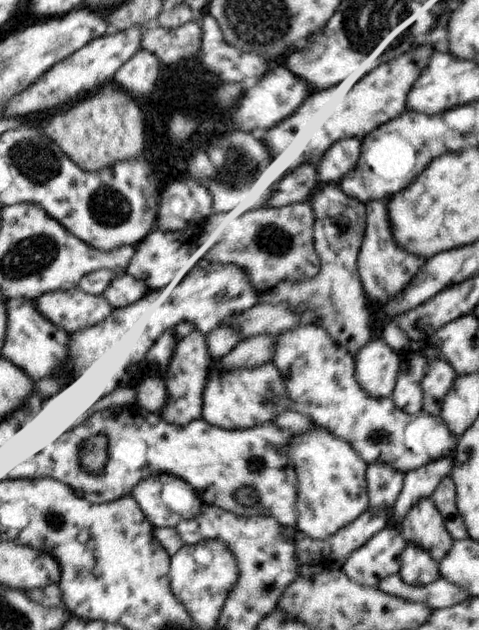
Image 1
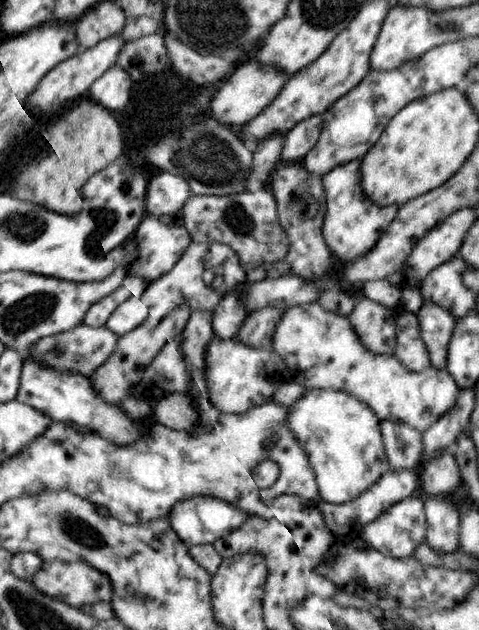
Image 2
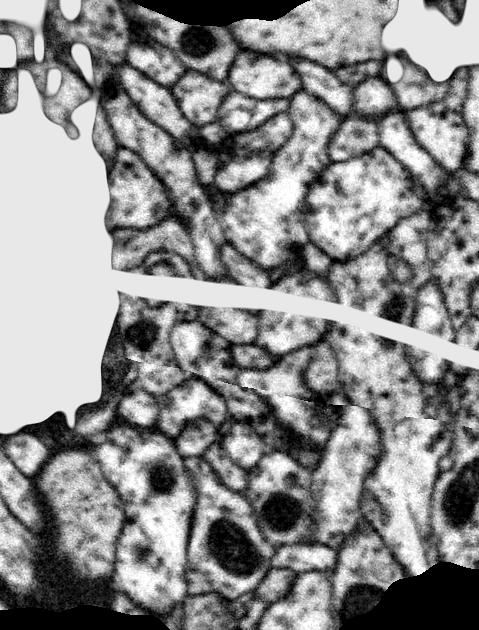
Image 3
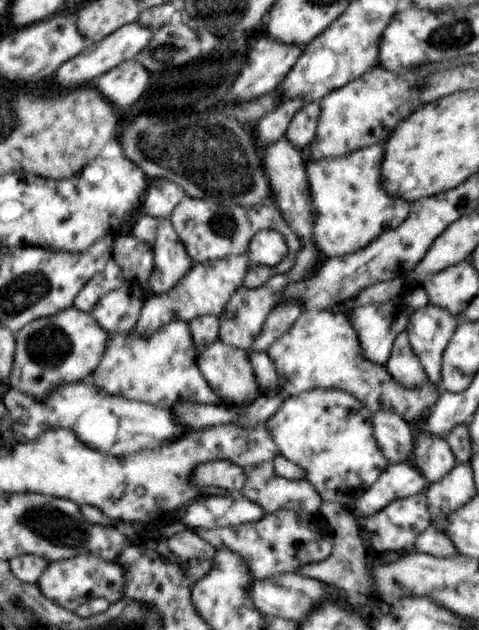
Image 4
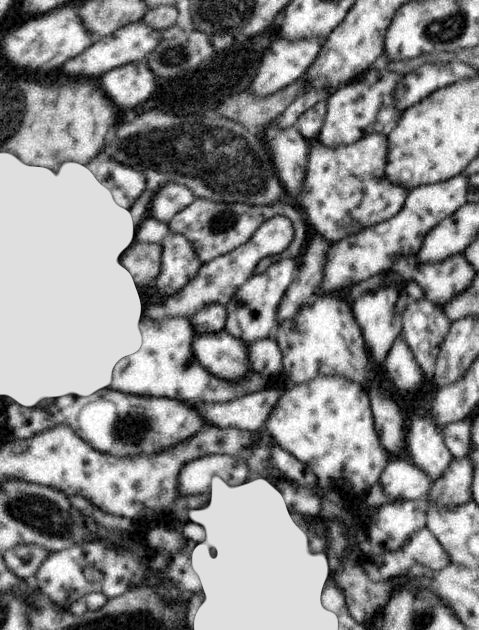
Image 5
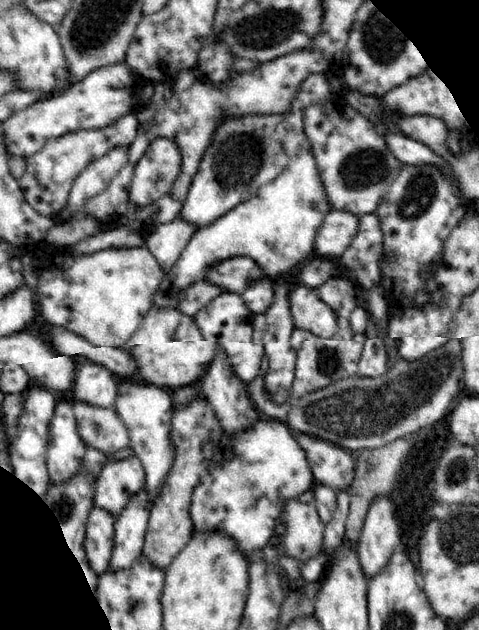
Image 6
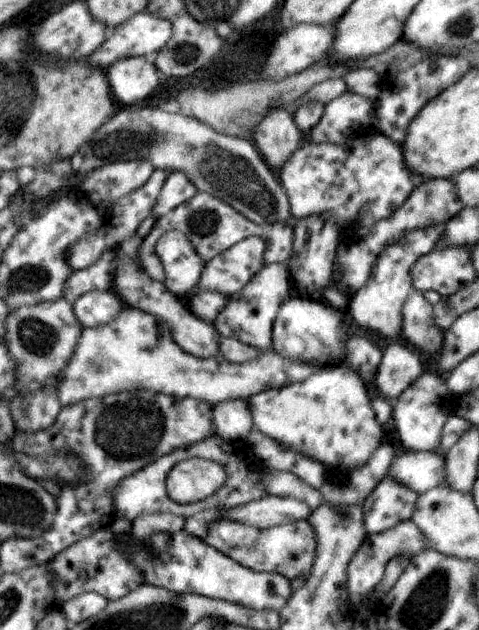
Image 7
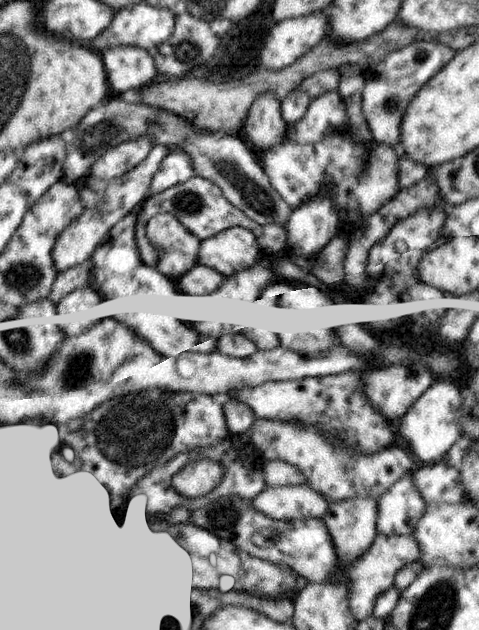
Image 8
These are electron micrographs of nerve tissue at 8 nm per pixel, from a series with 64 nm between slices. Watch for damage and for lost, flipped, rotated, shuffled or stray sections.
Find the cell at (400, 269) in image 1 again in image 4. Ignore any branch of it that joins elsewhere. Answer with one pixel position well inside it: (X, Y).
(352, 210)

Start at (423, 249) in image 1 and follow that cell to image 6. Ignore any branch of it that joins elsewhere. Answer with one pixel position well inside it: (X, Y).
(202, 595)

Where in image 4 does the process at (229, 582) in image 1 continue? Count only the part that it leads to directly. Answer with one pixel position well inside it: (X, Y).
(223, 596)

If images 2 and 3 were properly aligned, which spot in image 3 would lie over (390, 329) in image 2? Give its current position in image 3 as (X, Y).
(249, 154)

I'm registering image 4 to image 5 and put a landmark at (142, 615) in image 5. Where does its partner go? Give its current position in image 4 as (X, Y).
(145, 615)

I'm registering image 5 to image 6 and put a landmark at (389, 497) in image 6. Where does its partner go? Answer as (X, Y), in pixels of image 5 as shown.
(260, 79)

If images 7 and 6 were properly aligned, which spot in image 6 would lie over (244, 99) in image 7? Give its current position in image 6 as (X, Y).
(383, 479)

